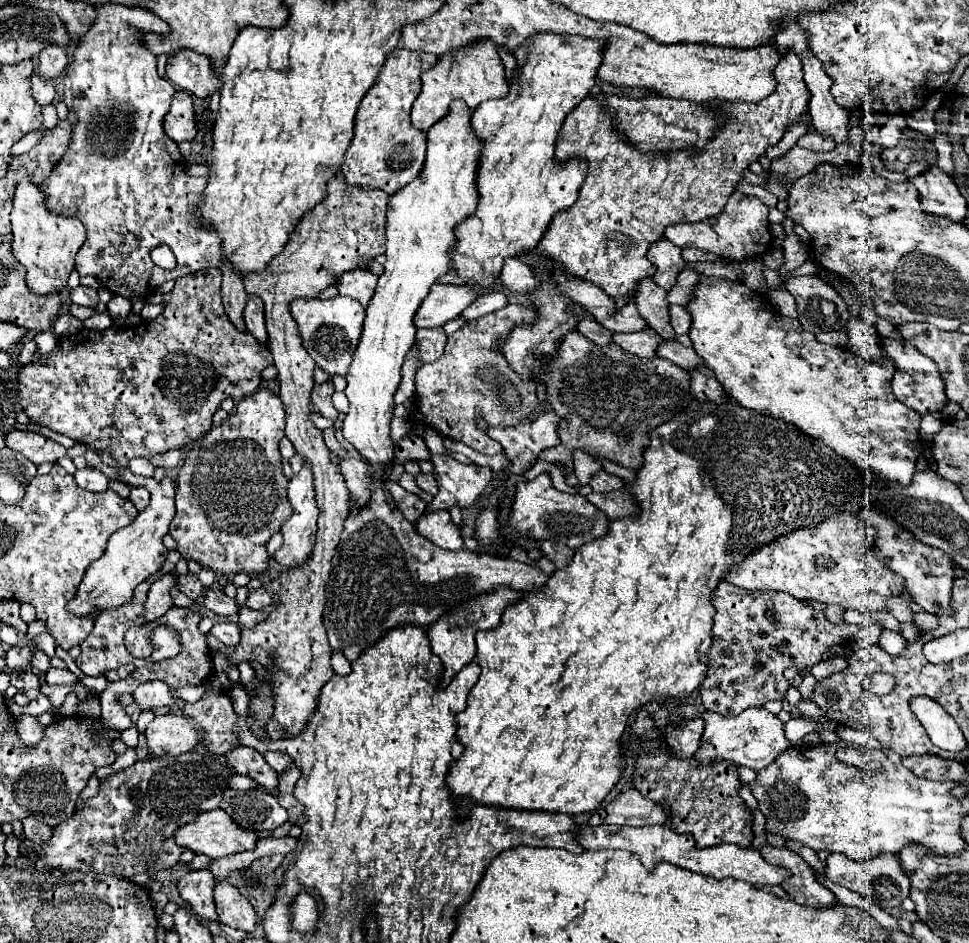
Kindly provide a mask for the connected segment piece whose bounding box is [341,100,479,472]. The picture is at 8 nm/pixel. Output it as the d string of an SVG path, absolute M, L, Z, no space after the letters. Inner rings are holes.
M457 100L455 104L451 104L451 112L447 112L447 116L439 120L439 124L433 124L431 130L427 130L427 158L423 164L423 172L419 172L419 176L411 184L403 186L401 192L389 196L385 224L385 272L379 276L375 296L367 306L363 332L351 368L345 376L349 412L341 428L343 436L361 452L367 462L373 464L373 472L379 472L381 466L393 462L389 420L393 414L393 394L397 392L397 386L401 382L401 366L407 352L411 350L411 344L415 342L417 328L413 316L429 294L429 288L449 272L451 260L447 260L447 252L451 252L451 244L455 242L455 224L459 224L463 216L471 216L471 212L475 212L475 204L479 202L479 196L475 196L475 160L479 160L479 144L475 144L475 136L467 132L467 124L471 124L471 110L463 104L463 100Z

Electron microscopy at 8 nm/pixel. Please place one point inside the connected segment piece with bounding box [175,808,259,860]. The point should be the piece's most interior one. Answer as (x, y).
(212, 833)

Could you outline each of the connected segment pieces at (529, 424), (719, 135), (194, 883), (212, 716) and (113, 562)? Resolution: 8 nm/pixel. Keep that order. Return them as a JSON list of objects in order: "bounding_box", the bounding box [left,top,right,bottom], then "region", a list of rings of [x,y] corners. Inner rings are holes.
[{"bounding_box":[487,408,559,474],"region":[[[547,408],[543,414],[535,414],[533,420],[525,420],[523,424],[519,424],[515,428],[487,428],[487,434],[505,448],[505,456],[511,460],[509,472],[523,474],[525,470],[529,470],[535,464],[541,450],[559,444],[557,424],[559,424],[559,418]]]},{"bounding_box":[535,54,809,308],"region":[[[795,54],[781,56],[773,78],[777,80],[775,92],[757,104],[705,102],[705,110],[717,112],[723,118],[721,126],[703,150],[681,148],[675,152],[639,152],[639,148],[615,128],[615,116],[605,110],[609,96],[649,98],[659,96],[657,92],[599,82],[599,94],[603,98],[599,100],[597,92],[591,92],[591,96],[567,114],[555,152],[557,160],[567,160],[573,154],[585,158],[589,162],[589,174],[579,190],[579,200],[575,200],[567,212],[555,216],[543,240],[537,244],[535,254],[563,264],[571,276],[595,282],[617,300],[617,308],[627,304],[635,284],[655,274],[655,266],[645,254],[653,242],[663,238],[665,228],[677,222],[699,222],[717,216],[729,194],[735,192],[737,182],[743,180],[741,172],[749,162],[763,156],[767,146],[777,144],[787,126],[797,122],[799,114],[805,112],[809,92],[803,82],[801,60],[797,60]]]},{"bounding_box":[177,870,217,920],"region":[[[191,870],[177,882],[181,898],[191,906],[191,910],[209,920],[217,920],[215,902],[213,902],[213,888],[215,878],[209,870]]]},{"bounding_box":[177,692,239,754],"region":[[[209,692],[195,704],[187,704],[181,700],[177,700],[177,704],[185,716],[191,716],[199,722],[199,726],[207,734],[205,744],[211,752],[227,754],[229,750],[239,746],[239,738],[233,732],[237,714],[233,712],[227,692]]]},{"bounding_box":[67,476,175,616],"region":[[[163,476],[159,482],[159,488],[155,496],[151,494],[151,504],[139,512],[139,516],[123,530],[117,530],[103,552],[99,560],[95,560],[77,590],[77,596],[67,604],[67,610],[71,610],[77,616],[85,616],[93,612],[95,608],[115,608],[125,604],[131,596],[137,584],[159,572],[167,558],[167,548],[163,544],[163,536],[169,532],[169,524],[175,518],[175,482],[169,476]]]}]

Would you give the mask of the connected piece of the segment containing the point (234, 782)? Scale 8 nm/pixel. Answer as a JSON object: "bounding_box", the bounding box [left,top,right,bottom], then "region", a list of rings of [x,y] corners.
{"bounding_box":[229,774,259,790],"region":[[[239,774],[231,778],[229,786],[235,788],[235,790],[255,790],[255,788],[259,788],[259,784],[255,784],[255,780],[247,780],[247,776],[239,776]]]}

